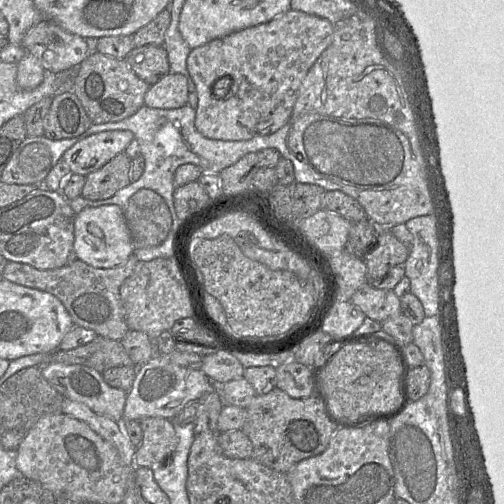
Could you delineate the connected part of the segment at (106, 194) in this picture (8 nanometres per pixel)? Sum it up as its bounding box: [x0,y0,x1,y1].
[81,152,131,200]

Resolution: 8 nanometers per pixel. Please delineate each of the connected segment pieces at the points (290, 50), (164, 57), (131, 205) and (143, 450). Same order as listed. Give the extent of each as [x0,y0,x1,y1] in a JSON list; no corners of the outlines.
[[186,10,332,141],[125,45,170,85],[122,188,172,249],[134,417,178,468]]

